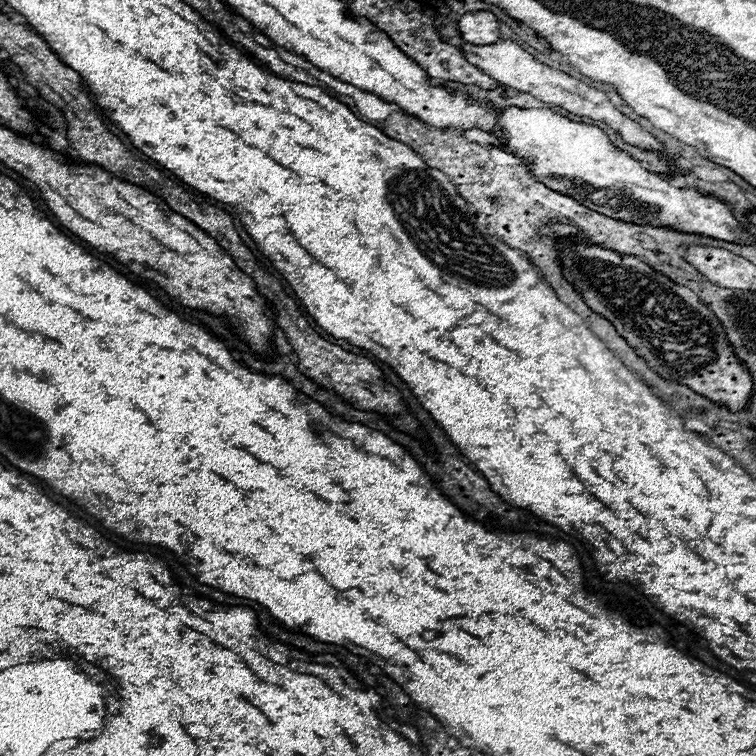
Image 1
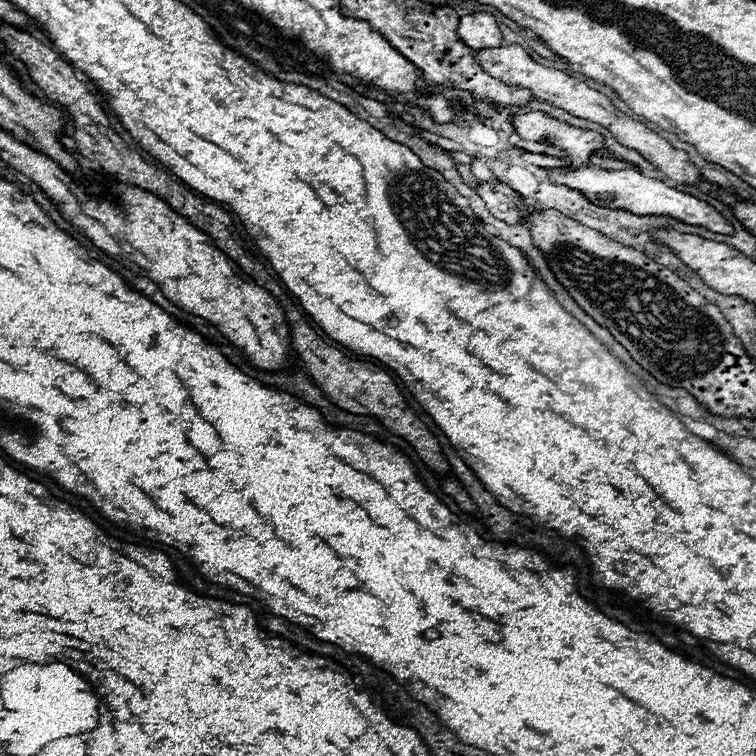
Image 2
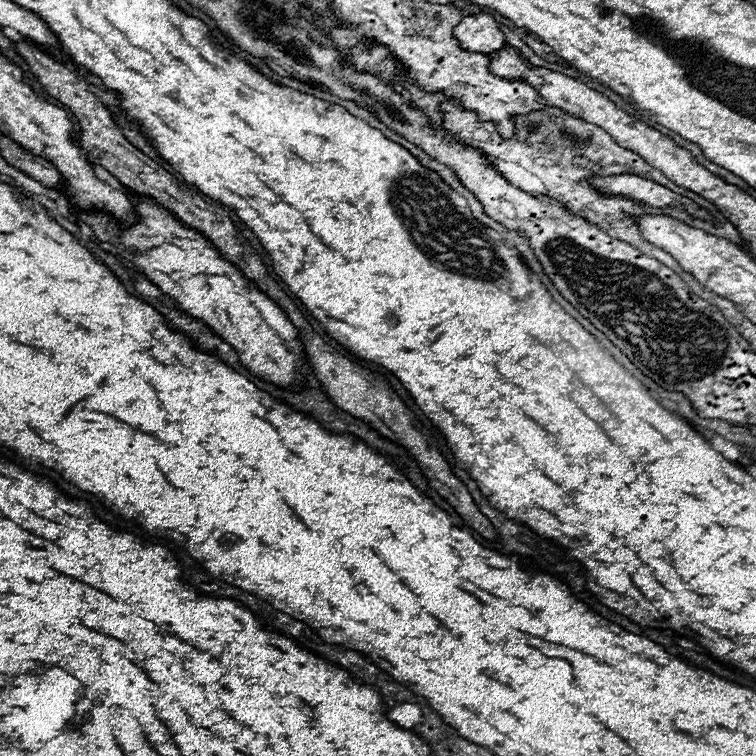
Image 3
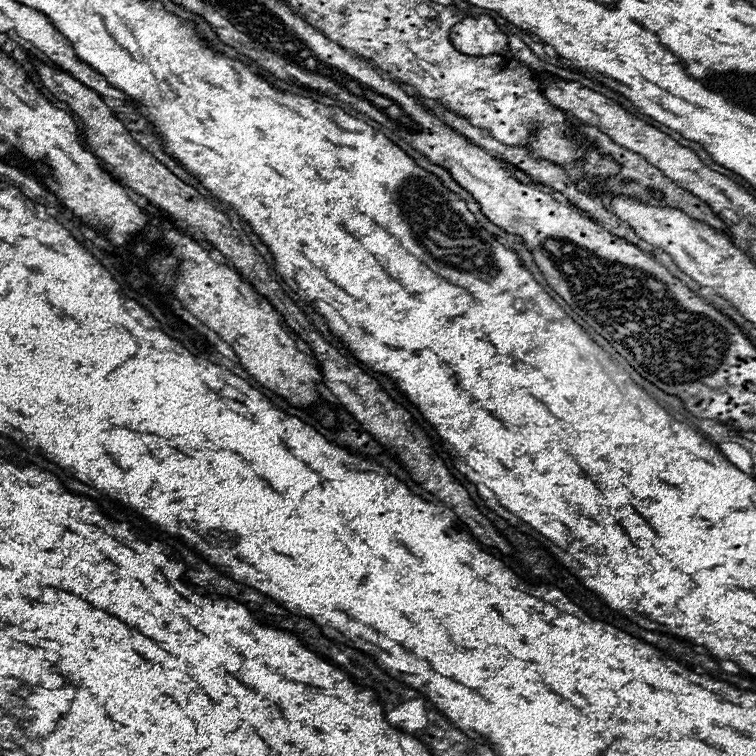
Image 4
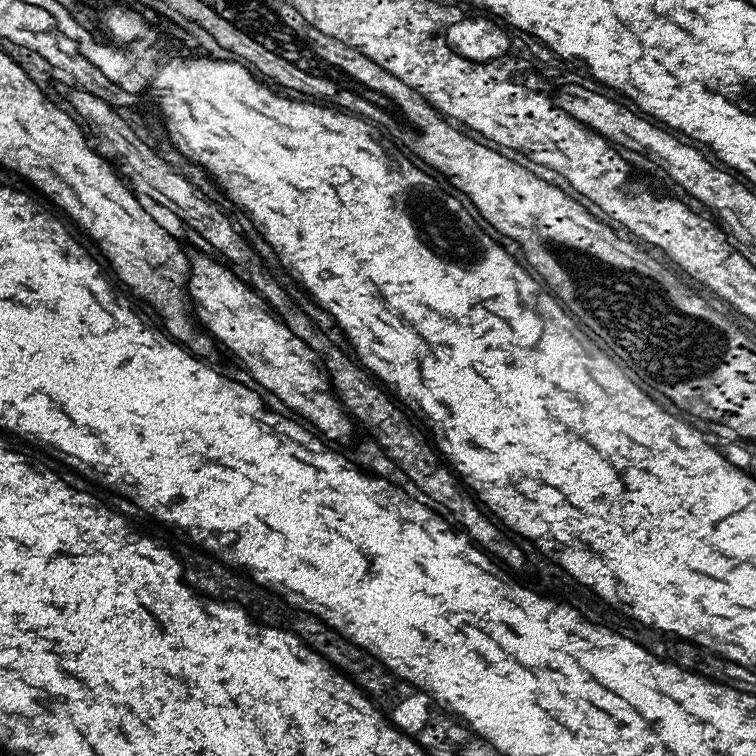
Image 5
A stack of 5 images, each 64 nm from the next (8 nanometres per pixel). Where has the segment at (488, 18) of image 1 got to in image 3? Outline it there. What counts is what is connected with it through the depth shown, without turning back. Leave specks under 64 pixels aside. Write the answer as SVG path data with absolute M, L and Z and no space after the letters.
M490 14L464 16L454 28L454 38L458 40L460 48L468 52L492 54L506 46L506 38Z

